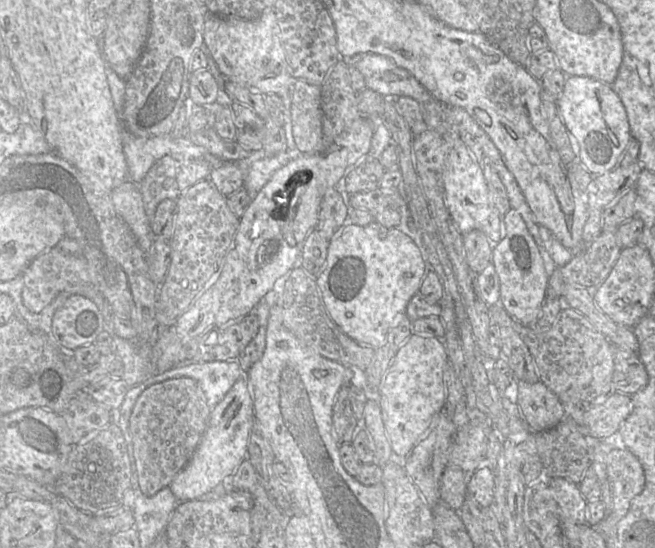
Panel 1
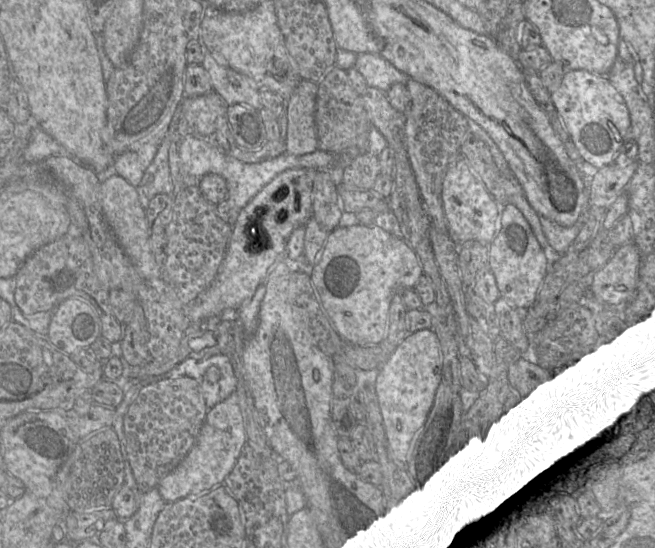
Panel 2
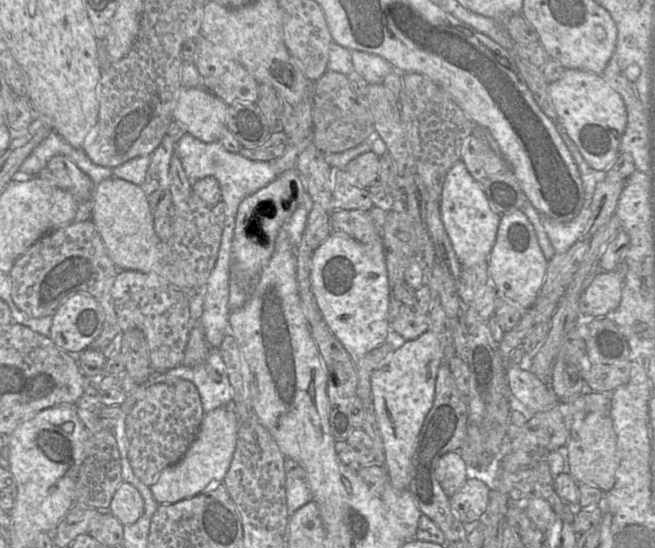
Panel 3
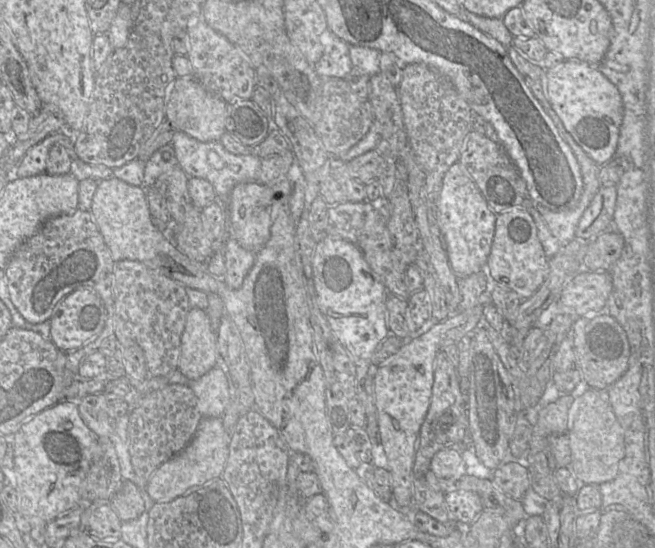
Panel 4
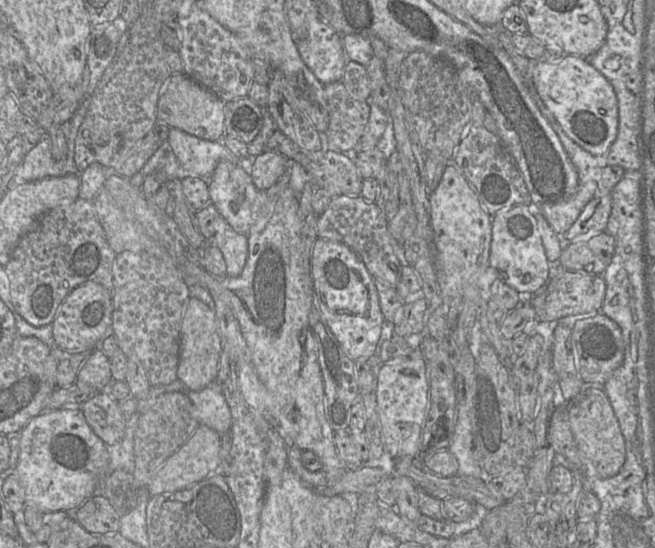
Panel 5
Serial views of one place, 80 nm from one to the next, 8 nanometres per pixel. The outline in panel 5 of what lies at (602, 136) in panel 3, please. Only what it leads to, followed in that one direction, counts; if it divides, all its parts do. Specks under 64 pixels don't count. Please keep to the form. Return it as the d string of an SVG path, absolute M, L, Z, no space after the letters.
M565 55L556 63L550 63L543 59L533 61L533 83L563 131L584 150L602 158L617 136L618 102L610 82L589 63L589 59L576 55Z

